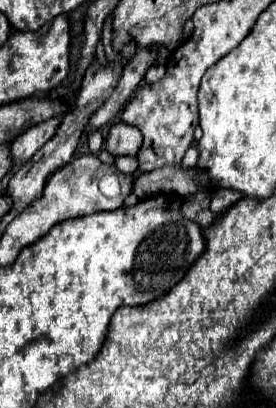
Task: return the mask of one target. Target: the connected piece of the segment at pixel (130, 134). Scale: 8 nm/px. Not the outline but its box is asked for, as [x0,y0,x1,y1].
[105,122,143,156]

